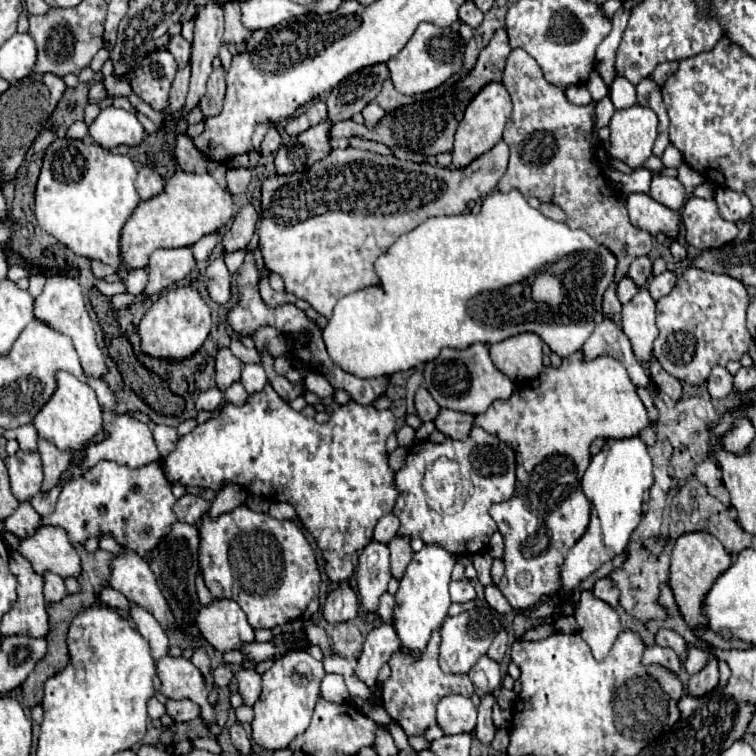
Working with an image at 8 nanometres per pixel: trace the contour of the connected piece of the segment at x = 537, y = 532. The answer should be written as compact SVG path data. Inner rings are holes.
M582 350L564 358L558 368L544 366L534 380L518 382L508 400L496 400L484 414L474 418L474 426L498 436L516 452L516 494L510 500L498 502L490 508L490 516L498 524L498 532L506 544L502 558L506 572L498 588L514 610L528 610L558 590L560 560L564 560L568 548L572 548L572 544L576 544L588 528L590 500L582 492L580 480L586 472L586 464L590 464L592 440L632 438L648 424L646 408L640 402L626 368L612 356L586 360Z

